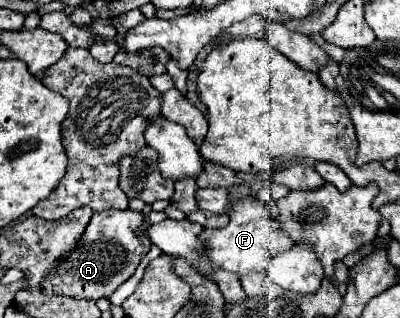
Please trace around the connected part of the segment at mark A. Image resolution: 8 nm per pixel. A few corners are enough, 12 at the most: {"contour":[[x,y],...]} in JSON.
{"contour":[[93,213],[45,295],[109,299],[151,249],[143,213]]}

